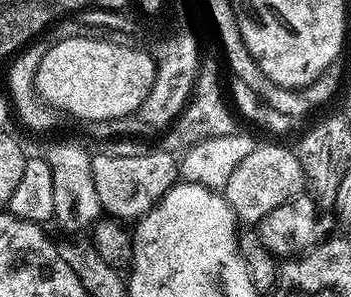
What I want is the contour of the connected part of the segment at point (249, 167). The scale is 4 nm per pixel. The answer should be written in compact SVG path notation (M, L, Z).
M260 143L253 150L253 154L249 154L249 158L245 158L241 166L237 166L237 170L229 178L225 195L227 204L235 211L236 217L242 223L244 220L244 225L255 226L265 218L265 214L277 210L277 206L300 195L304 188L305 175L296 153L279 144Z

